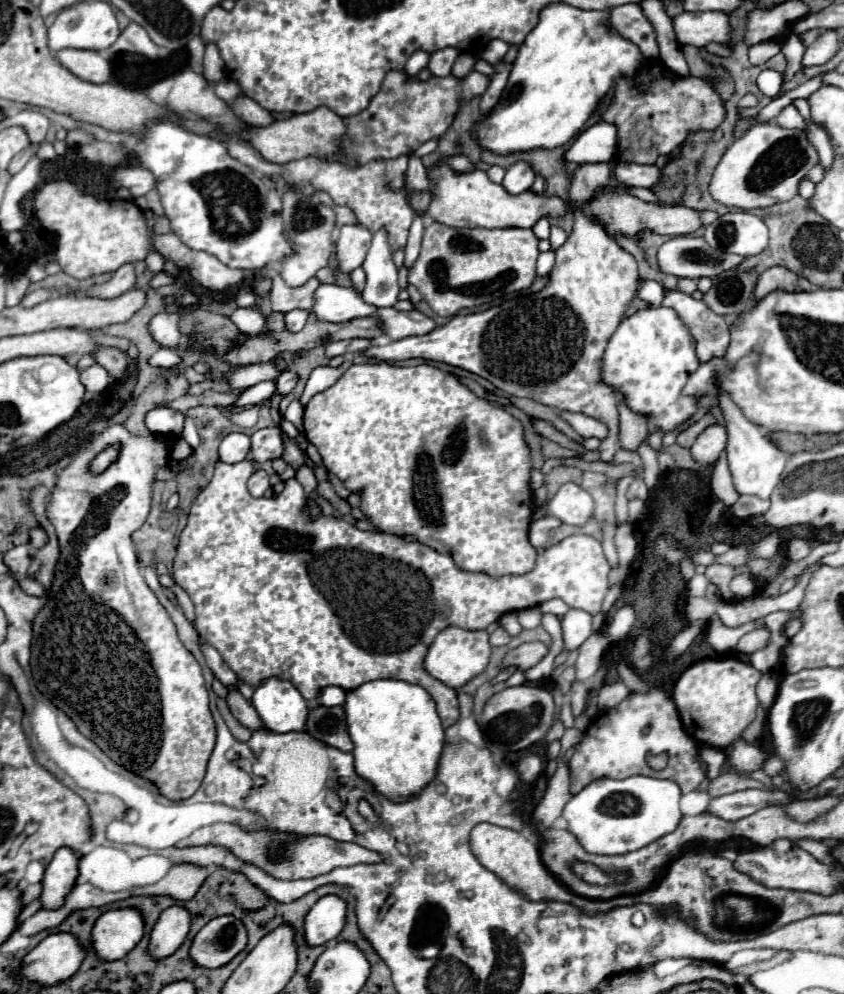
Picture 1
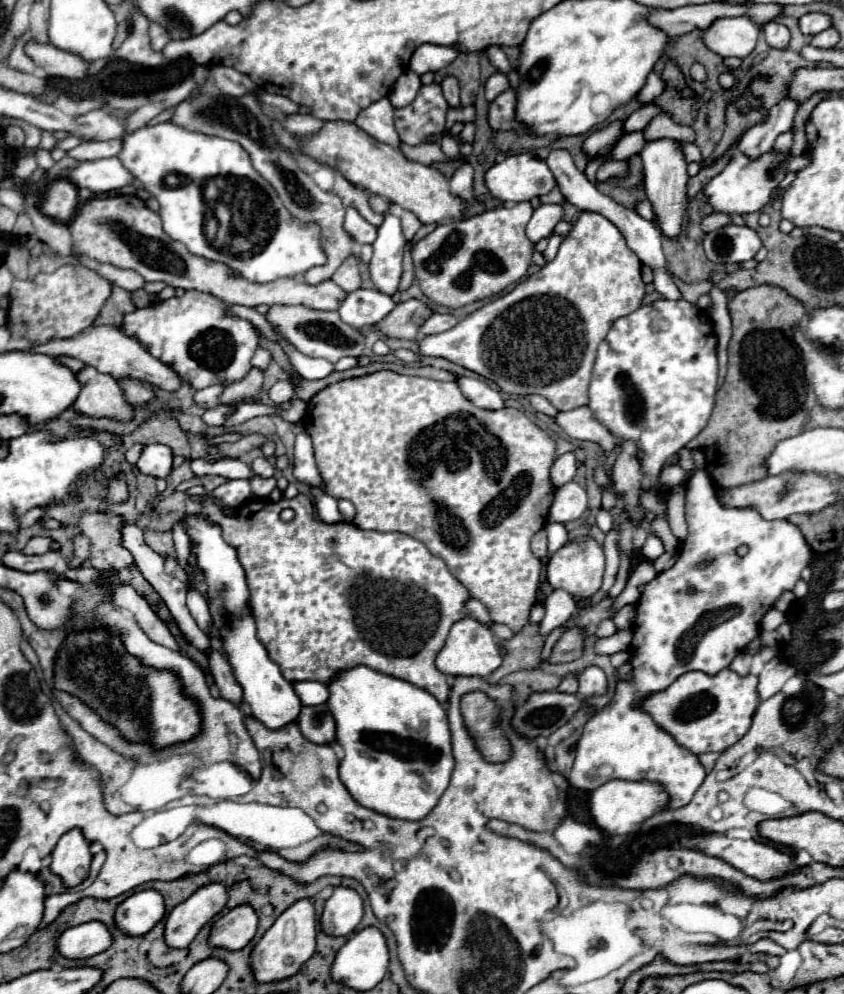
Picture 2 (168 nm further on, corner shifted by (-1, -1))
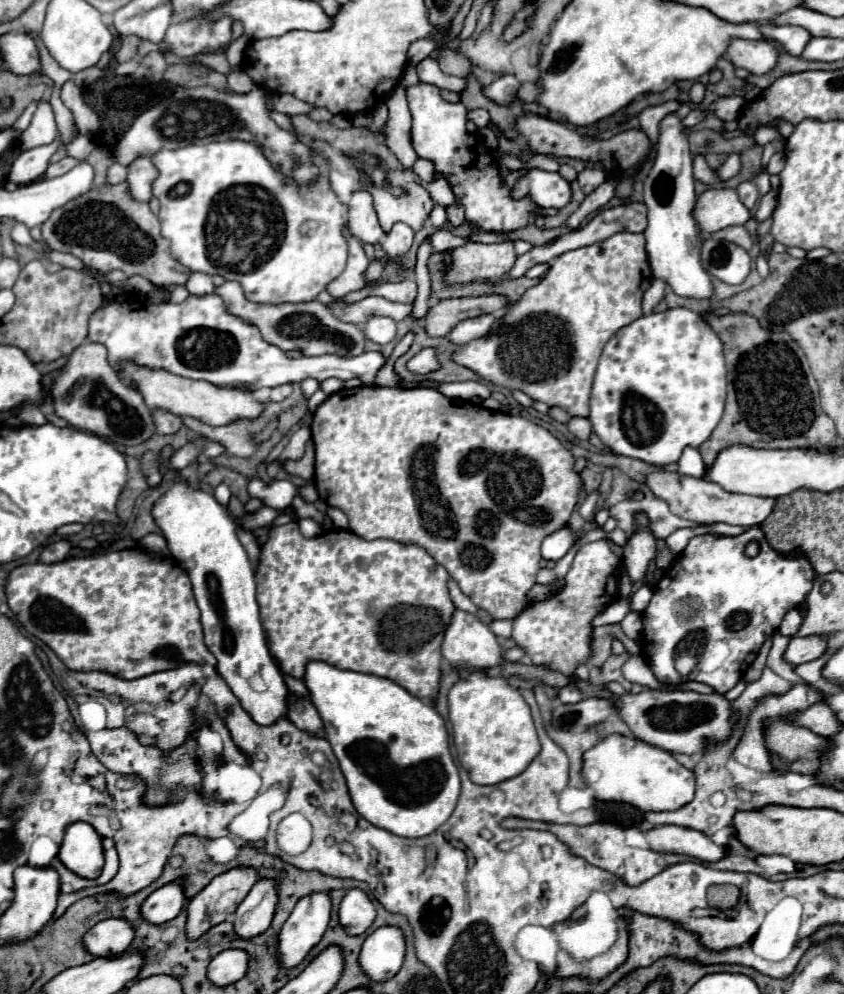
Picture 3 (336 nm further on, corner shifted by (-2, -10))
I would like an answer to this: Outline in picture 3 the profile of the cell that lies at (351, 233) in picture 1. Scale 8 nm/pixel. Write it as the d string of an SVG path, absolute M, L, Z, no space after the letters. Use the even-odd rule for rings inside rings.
M359 190L351 196L347 206L347 228L363 244L377 244L385 236L383 228L377 222L371 194L367 190Z

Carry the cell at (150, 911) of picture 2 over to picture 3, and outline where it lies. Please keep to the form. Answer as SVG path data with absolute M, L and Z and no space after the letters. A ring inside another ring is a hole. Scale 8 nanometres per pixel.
M171 882L145 898L145 902L141 904L141 918L147 924L165 924L181 912L183 900L185 896L181 884Z

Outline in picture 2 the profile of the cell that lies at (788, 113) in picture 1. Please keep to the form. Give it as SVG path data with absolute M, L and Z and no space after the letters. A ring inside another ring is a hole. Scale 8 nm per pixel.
M786 131L782 133L776 143L774 143L774 151L780 153L780 155L788 155L790 153L790 147L792 147L792 131Z

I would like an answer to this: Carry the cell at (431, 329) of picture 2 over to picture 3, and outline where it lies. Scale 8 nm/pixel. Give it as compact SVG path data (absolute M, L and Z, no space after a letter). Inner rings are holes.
M485 314L485 316L477 316L477 318L467 318L467 320L461 320L447 336L449 342L457 344L457 346L463 346L467 344L469 340L473 338L479 338L479 336L485 336L491 328L491 324L499 318L501 314Z

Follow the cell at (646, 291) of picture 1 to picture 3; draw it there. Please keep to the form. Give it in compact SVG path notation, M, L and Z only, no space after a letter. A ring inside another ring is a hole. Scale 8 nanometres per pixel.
M653 280L651 282L651 286L647 288L647 292L645 292L645 296L643 296L643 312L645 314L649 314L657 304L659 304L659 300L663 298L663 288L665 288L665 282L663 280Z

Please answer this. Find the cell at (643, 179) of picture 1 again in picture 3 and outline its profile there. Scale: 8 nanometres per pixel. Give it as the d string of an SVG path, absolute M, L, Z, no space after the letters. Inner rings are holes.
M585 168L583 172L579 172L577 180L579 180L581 190L583 190L585 194L591 194L601 182L607 180L607 174L605 174L603 170L597 170L597 168Z

